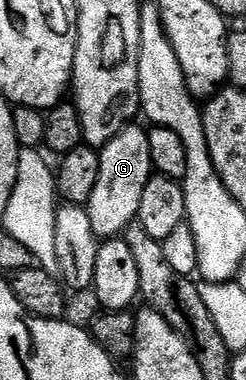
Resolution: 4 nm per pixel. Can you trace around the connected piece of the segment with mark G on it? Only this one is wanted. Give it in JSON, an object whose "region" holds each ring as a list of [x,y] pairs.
{"region":[[[135,126],[123,127],[121,133],[117,133],[117,137],[113,137],[99,151],[97,185],[93,185],[93,193],[85,206],[93,233],[100,241],[122,236],[138,220],[141,193],[145,193],[145,185],[153,174],[147,131]]]}

